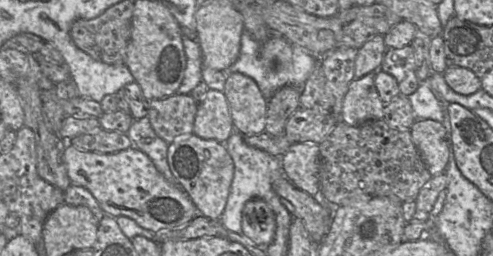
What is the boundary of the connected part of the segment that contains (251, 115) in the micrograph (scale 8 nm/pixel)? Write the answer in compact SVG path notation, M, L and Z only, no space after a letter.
M239 72L227 74L223 93L230 107L235 131L242 135L264 132L268 99L263 97L251 77Z

